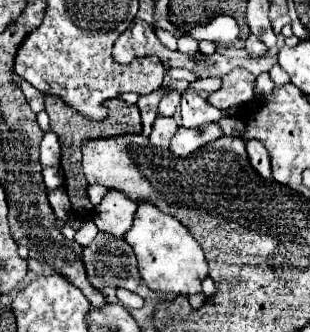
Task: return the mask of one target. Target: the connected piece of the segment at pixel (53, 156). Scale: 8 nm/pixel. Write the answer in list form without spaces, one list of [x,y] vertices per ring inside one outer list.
[[[46,131],[44,139],[42,139],[42,151],[40,151],[40,163],[46,165],[58,165],[60,163],[60,143],[56,133]]]

